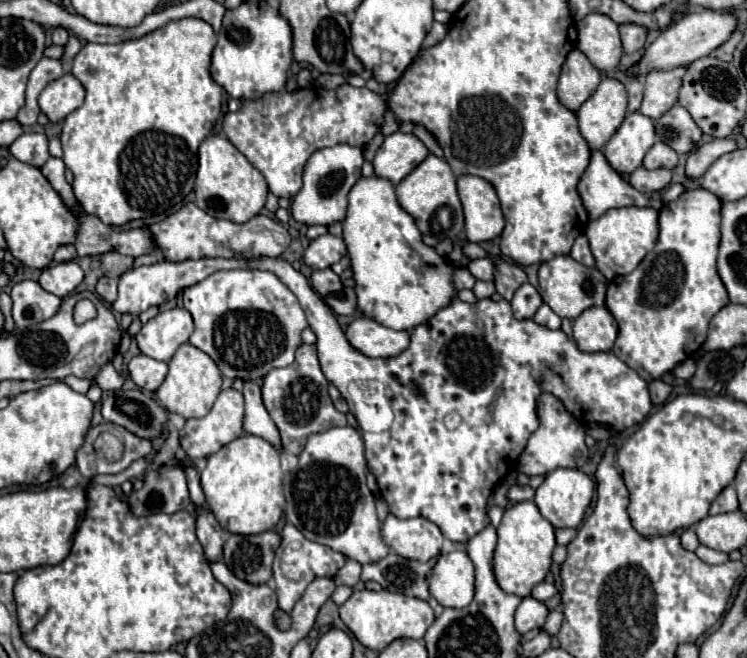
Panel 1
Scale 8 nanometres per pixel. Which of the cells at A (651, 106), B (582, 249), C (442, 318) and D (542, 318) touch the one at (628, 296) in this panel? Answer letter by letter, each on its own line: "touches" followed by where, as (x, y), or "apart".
A: apart
B: apart
C: touches (629, 367)
D: apart

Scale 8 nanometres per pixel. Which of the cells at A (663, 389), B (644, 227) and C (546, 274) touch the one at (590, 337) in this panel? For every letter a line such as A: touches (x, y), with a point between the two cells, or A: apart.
A: apart
B: apart
C: touches (586, 309)

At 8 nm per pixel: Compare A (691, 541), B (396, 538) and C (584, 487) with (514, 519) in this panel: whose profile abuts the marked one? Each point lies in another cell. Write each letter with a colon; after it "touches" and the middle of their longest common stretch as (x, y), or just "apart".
A: apart
B: apart
C: touches (542, 515)

